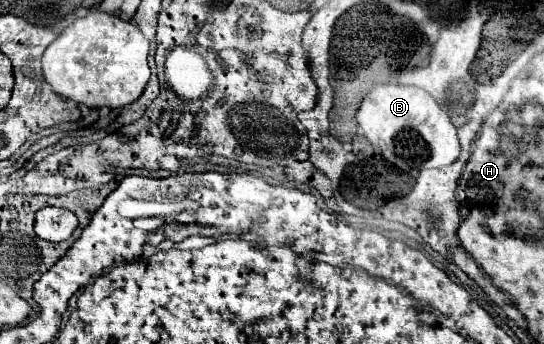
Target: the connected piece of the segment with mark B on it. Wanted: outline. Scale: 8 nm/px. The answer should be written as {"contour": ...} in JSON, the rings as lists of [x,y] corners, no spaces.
{"contour":[[[378,84],[362,100],[356,114],[360,132],[396,168],[418,174],[422,168],[442,168],[460,156],[456,126],[436,100],[422,88],[402,84]]]}

